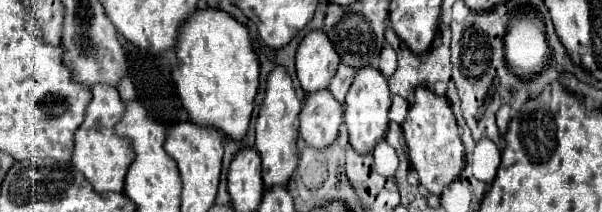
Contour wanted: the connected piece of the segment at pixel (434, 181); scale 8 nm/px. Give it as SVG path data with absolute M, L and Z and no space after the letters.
M426 86L414 90L414 102L410 104L408 116L404 120L404 138L408 146L410 164L418 170L420 184L430 194L440 194L464 168L464 146L458 134L458 124L452 114L450 102L438 96Z

